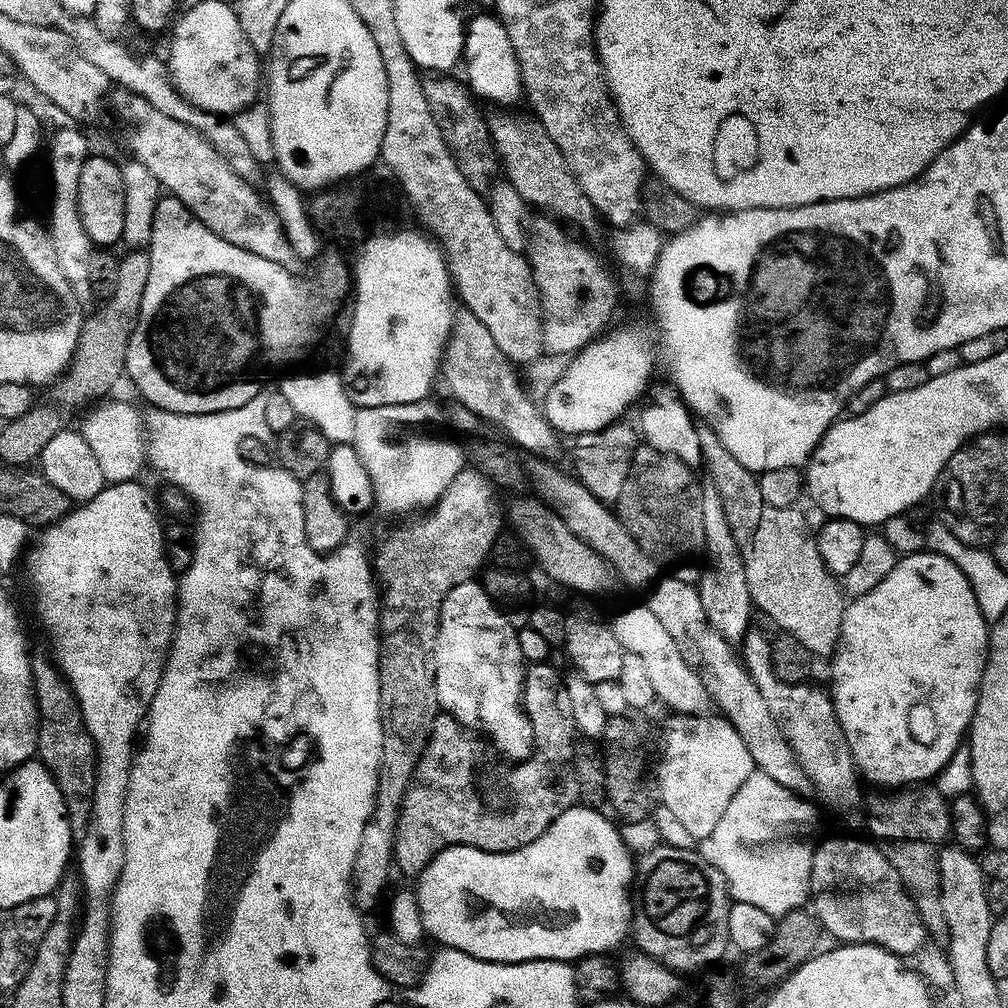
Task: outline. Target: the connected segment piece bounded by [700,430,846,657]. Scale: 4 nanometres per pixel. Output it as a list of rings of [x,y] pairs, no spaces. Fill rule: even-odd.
[[[710,430],[700,433],[703,465],[708,466],[707,475],[717,484],[718,493],[722,496],[726,516],[733,528],[734,538],[740,548],[742,562],[745,564],[746,583],[752,596],[752,603],[760,608],[780,627],[781,633],[798,638],[817,657],[835,653],[836,643],[840,640],[840,627],[844,621],[846,596],[837,577],[832,575],[824,565],[817,548],[817,537],[808,529],[808,520],[799,512],[799,507],[779,508],[770,506],[762,498],[762,490],[757,473],[750,471]]]

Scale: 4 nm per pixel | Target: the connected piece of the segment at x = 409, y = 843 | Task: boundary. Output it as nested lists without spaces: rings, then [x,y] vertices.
[[[548,662],[533,663],[524,678],[522,707],[532,719],[533,729],[544,728],[544,741],[541,744],[539,741],[538,747],[526,760],[501,762],[479,735],[473,734],[450,715],[437,715],[432,727],[432,738],[416,764],[414,779],[404,794],[398,813],[394,864],[399,871],[401,868],[411,878],[419,877],[420,871],[438,853],[459,844],[482,848],[487,852],[513,852],[534,842],[534,838],[544,833],[563,812],[577,807],[580,787],[572,740],[574,710],[570,706],[570,694],[566,694],[565,677],[559,676],[550,665]]]

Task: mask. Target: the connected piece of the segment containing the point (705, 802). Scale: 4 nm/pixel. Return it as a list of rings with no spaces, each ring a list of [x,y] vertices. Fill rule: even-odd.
[[[681,715],[671,718],[664,732],[664,753],[660,756],[658,800],[696,842],[704,840],[718,818],[726,814],[730,800],[752,776],[754,765],[746,742],[723,715]]]

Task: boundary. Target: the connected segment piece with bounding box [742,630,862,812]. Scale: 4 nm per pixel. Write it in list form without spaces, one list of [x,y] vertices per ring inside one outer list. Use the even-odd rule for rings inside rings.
[[[749,630],[742,641],[742,661],[750,678],[762,690],[762,698],[766,698],[766,706],[770,706],[770,714],[774,714],[774,722],[782,730],[786,742],[790,742],[790,750],[798,758],[804,772],[808,775],[811,787],[820,791],[820,796],[832,808],[840,812],[852,812],[861,807],[860,782],[862,776],[857,769],[856,760],[852,756],[850,746],[844,737],[842,726],[836,717],[831,695],[820,688],[811,688],[811,683],[791,684],[782,682],[776,676],[772,665],[772,646],[769,637]]]

